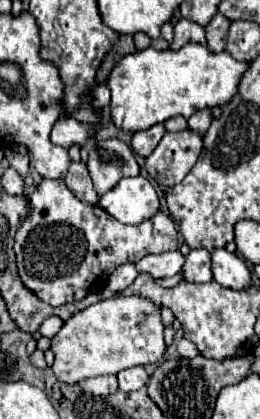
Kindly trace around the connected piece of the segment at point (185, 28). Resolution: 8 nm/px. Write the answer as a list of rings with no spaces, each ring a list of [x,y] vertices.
[[[181,18],[175,24],[175,40],[171,44],[171,50],[179,50],[181,46],[185,46],[189,42],[205,44],[205,30],[201,26],[197,26],[195,22],[189,22],[189,20]]]

